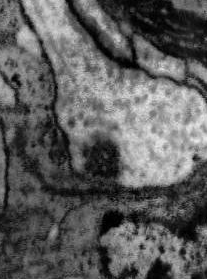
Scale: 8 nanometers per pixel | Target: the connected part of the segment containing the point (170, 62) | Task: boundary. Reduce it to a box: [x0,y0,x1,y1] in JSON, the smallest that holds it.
[130,33,188,83]

